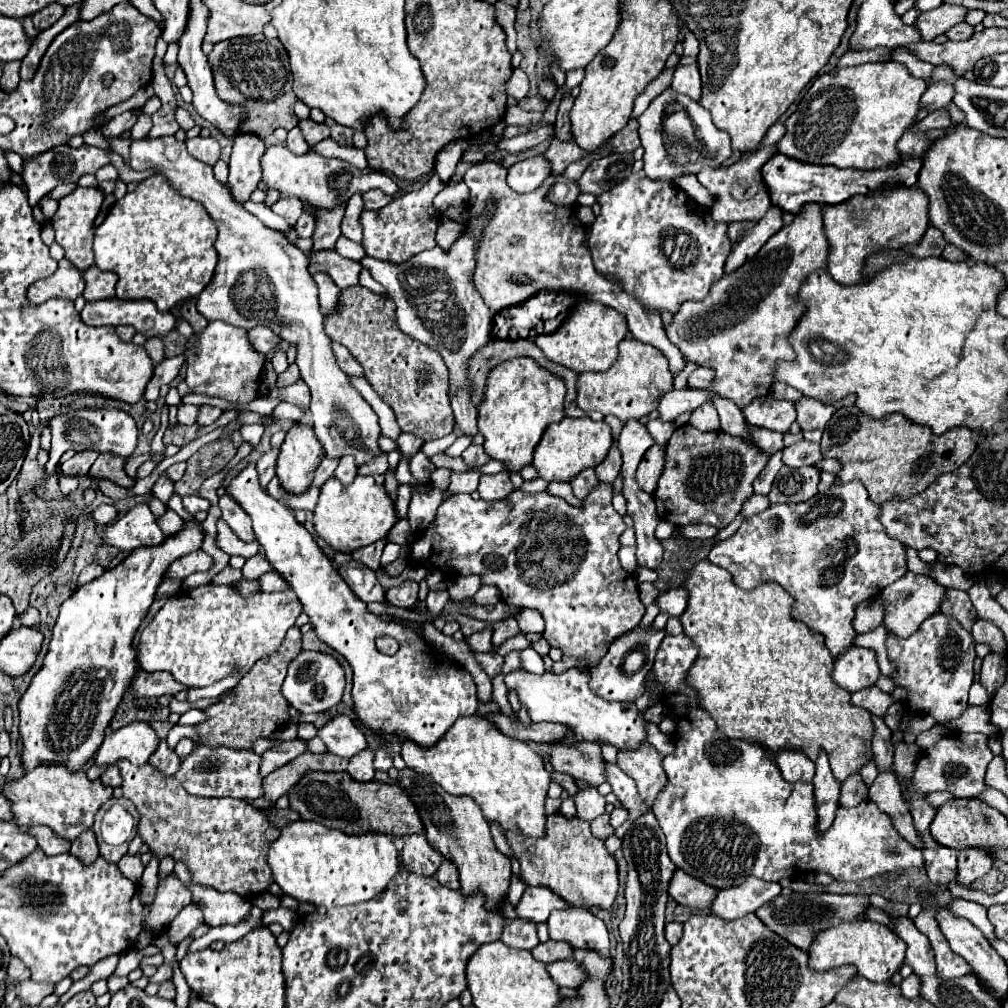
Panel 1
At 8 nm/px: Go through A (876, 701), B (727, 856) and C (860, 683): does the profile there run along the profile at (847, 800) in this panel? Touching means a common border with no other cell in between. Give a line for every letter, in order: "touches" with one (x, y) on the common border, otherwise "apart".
A: apart
B: touches (853, 806)
C: apart

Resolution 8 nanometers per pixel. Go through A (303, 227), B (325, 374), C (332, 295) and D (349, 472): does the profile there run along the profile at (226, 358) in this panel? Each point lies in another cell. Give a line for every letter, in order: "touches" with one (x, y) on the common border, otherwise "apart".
A: apart
B: touches (228, 324)
C: apart
D: apart

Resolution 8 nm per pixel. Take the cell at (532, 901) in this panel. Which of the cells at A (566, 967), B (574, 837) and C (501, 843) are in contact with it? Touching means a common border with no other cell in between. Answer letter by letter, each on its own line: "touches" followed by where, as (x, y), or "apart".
A: apart
B: touches (552, 892)
C: apart

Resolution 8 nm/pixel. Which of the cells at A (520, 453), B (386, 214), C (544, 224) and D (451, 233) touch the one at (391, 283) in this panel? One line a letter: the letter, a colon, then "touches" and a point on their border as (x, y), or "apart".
A: touches (477, 418)
B: touches (401, 262)
C: touches (475, 268)
D: touches (454, 241)

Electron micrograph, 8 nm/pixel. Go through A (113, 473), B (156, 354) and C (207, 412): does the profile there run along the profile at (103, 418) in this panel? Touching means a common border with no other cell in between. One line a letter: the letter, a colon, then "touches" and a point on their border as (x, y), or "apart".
A: touches (112, 454)
B: apart
C: apart

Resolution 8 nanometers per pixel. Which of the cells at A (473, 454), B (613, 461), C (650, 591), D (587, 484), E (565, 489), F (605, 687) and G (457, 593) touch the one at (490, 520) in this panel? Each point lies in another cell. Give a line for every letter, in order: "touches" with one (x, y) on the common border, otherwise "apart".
A: apart
B: touches (606, 482)
C: touches (639, 596)
D: touches (591, 490)
E: touches (565, 500)
F: touches (610, 645)
G: touches (468, 575)

